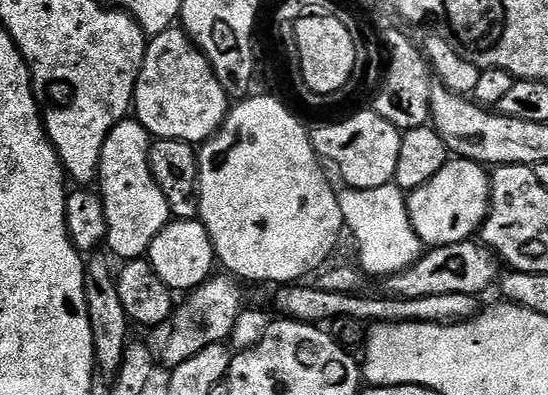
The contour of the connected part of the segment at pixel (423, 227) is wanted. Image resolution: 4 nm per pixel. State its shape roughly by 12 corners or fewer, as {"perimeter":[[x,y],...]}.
{"perimeter":[[453,157],[407,195],[425,247],[469,241],[488,218],[492,180]]}

